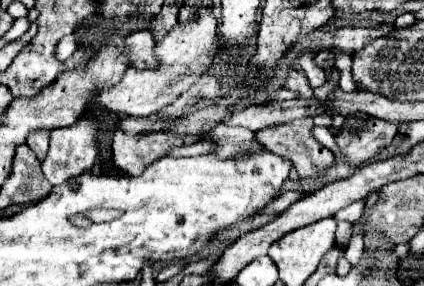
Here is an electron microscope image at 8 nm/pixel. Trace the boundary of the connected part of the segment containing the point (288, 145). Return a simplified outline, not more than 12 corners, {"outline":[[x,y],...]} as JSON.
{"outline":[[312,118],[258,130],[256,138],[289,159],[302,178],[334,156],[310,134]]}

